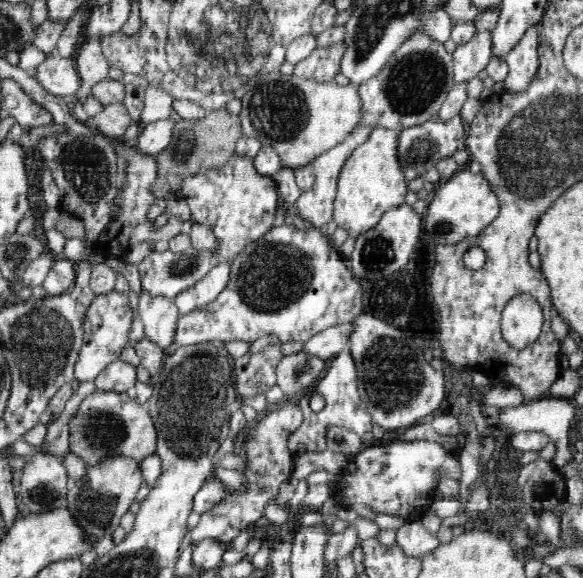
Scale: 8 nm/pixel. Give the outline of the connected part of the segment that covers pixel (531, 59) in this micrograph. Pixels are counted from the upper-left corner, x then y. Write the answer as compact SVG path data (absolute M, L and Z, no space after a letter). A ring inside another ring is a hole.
M539 25L525 29L517 45L509 49L506 55L508 63L507 77L504 79L506 89L523 90L529 85L529 79L537 73L539 66L538 47L540 45Z

